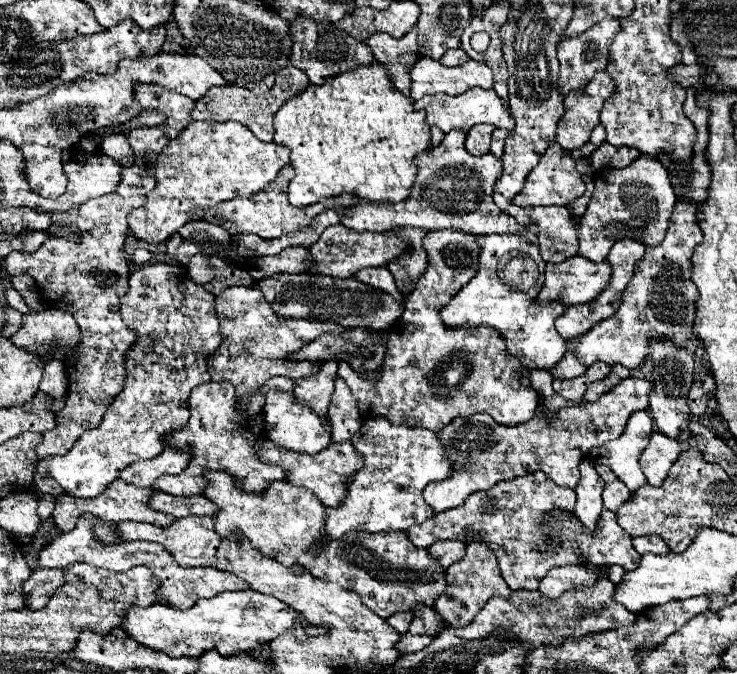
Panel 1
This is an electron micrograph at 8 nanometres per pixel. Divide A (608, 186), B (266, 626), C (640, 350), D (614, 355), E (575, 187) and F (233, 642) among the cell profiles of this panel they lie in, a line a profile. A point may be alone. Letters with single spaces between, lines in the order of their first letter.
A
B F
C D
E

